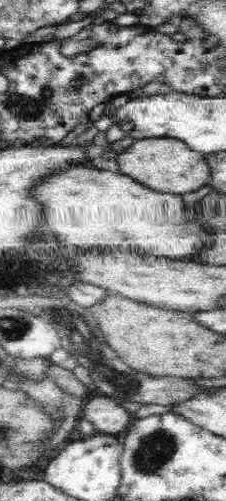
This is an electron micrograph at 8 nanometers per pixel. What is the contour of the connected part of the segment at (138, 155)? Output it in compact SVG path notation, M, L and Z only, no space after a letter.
M147 138L133 141L121 154L117 154L118 171L145 187L159 193L181 194L197 191L210 179L210 167L204 154L193 151L183 141L172 138Z

